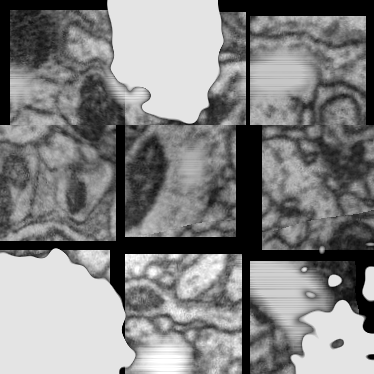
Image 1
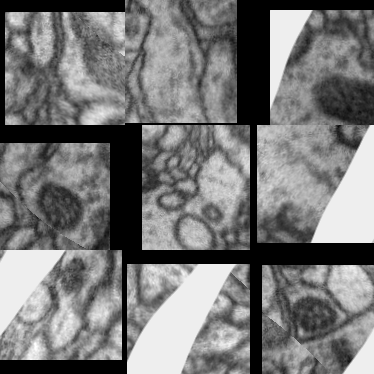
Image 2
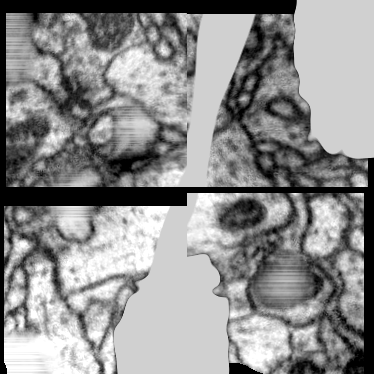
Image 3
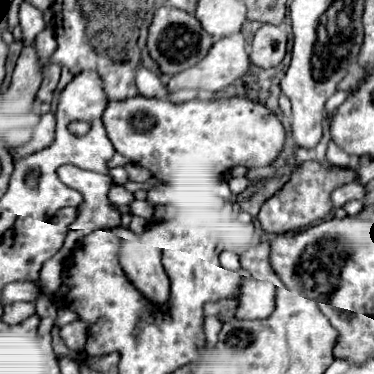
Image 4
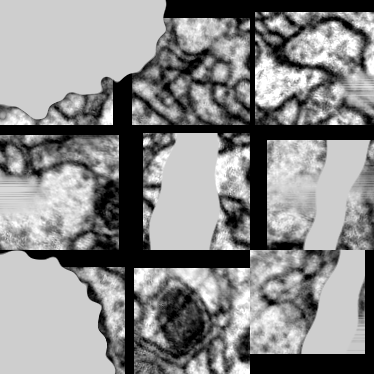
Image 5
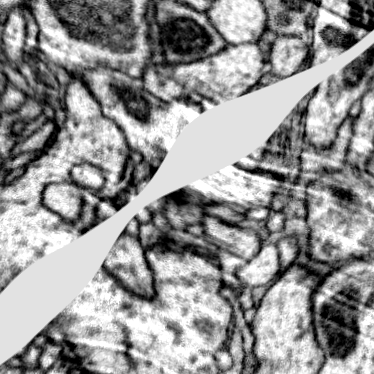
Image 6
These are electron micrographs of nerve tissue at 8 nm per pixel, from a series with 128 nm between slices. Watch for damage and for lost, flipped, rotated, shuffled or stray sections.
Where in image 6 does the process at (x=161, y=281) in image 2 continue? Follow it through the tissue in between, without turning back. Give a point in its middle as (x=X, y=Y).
(x=165, y=91)

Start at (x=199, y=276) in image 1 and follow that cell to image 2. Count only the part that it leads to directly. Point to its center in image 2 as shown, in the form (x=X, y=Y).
(x=128, y=32)

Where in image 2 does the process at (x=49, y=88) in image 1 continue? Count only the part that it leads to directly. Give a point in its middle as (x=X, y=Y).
(x=316, y=274)

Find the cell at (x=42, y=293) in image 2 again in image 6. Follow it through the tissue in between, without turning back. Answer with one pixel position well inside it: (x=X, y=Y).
(x=288, y=54)

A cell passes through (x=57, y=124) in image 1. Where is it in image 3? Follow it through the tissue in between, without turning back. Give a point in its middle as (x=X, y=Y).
(x=262, y=341)

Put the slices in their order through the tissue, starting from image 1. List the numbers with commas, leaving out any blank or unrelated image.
1, 3, 5, 4, 6, 2

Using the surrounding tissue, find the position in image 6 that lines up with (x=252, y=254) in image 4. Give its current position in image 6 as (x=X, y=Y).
(x=280, y=287)

